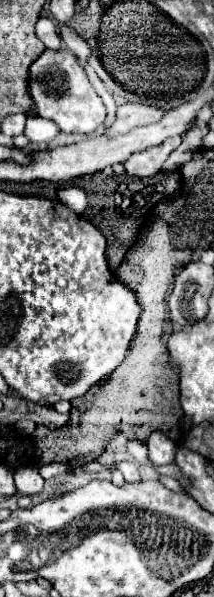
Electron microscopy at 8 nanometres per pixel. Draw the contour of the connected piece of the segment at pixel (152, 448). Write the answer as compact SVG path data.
M161 432L151 434L151 438L147 440L147 448L149 448L149 462L153 466L169 464L177 452L177 446L169 438L165 438Z

